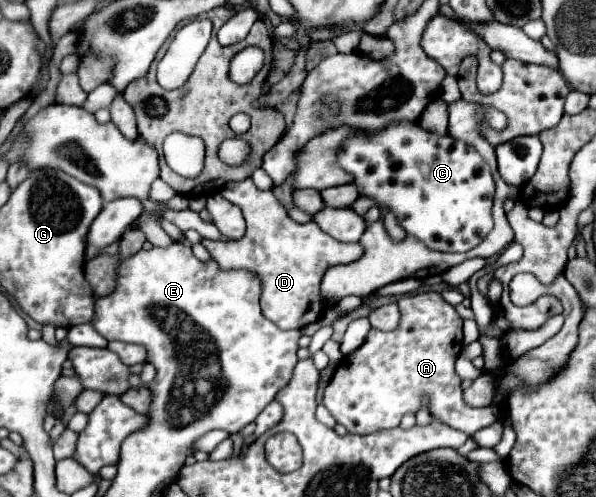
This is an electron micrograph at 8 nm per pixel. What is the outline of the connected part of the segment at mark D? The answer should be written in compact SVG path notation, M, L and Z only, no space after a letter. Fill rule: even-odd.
M253 179L239 183L227 183L223 187L225 199L239 205L245 211L247 233L243 239L233 243L219 243L201 239L201 245L209 249L211 257L223 271L249 269L261 279L261 311L281 329L301 329L305 325L305 313L311 305L311 323L323 313L323 301L319 297L319 283L323 273L331 265L345 265L361 259L361 243L341 243L331 235L323 233L317 223L295 223L287 209L275 199L271 191L259 191Z

